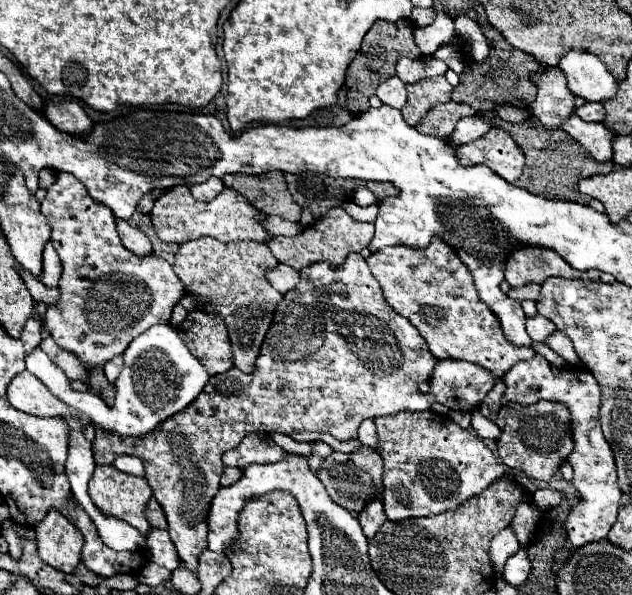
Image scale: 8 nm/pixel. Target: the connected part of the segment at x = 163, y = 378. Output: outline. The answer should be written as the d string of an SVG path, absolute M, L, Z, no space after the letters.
M154 325L128 345L128 349L124 351L124 367L120 371L120 377L116 379L116 397L112 406L106 405L90 391L74 391L66 375L50 361L50 357L40 347L36 347L26 357L26 369L38 379L42 379L42 383L48 385L48 389L58 399L88 415L94 425L100 425L106 431L118 435L132 437L142 437L164 419L180 413L202 393L204 385L210 379L204 365L188 351L172 325Z

